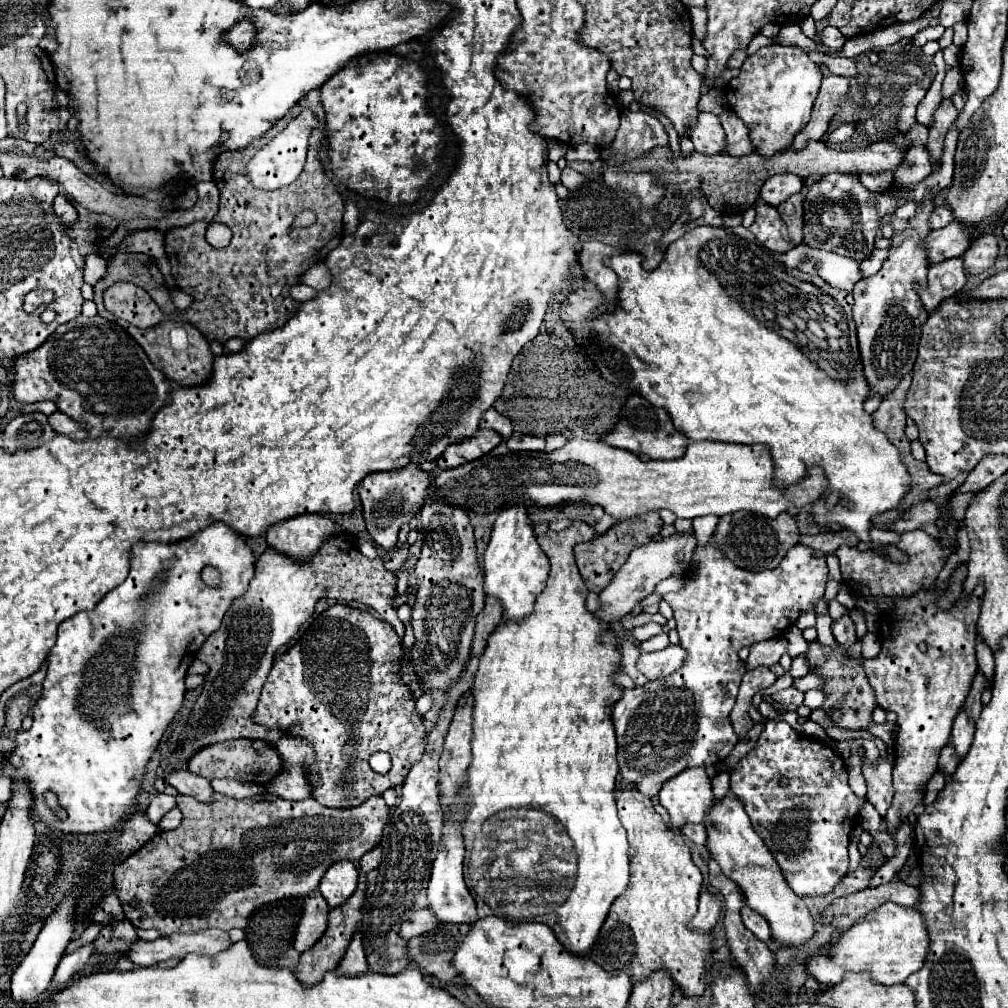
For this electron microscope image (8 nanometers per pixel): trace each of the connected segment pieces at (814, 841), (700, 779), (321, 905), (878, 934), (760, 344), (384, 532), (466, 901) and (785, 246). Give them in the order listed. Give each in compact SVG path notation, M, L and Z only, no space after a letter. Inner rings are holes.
M765 721L755 747L731 771L731 793L743 803L753 829L779 863L789 887L799 897L823 897L847 875L849 833L855 829L867 797L857 797L853 793L845 761L831 747L797 733L783 721Z
M685 769L685 773L671 777L659 791L659 799L675 829L681 829L685 823L703 823L705 815L715 805L705 769Z
M315 893L303 901L303 913L301 913L299 927L297 927L295 941L293 941L293 947L299 953L303 953L311 945L315 945L315 941L325 933L327 913L329 913L329 905L319 893Z
M883 903L879 909L867 913L863 921L845 931L835 943L827 943L823 951L807 963L807 973L823 985L837 985L847 971L869 971L873 981L881 985L905 983L911 973L923 967L929 945L929 931L919 909Z
M695 227L693 231L679 237L675 243L671 243L665 249L665 257L655 271L645 271L641 267L641 261L643 261L643 257L637 253L623 253L623 255L615 255L615 257L607 259L607 267L611 267L619 277L619 297L617 297L617 309L613 313L603 313L599 317L591 313L595 307L601 305L603 297L595 289L595 285L587 283L587 281L573 285L573 293L569 293L569 297L563 301L563 307L561 307L563 321L573 331L575 339L585 347L587 355L591 357L593 365L601 371L601 375L613 385L619 385L619 387L627 385L627 387L637 389L651 405L665 409L671 415L673 425L679 427L681 433L687 435L689 439L727 441L727 443L741 443L741 445L765 445L773 457L773 467L775 467L773 485L777 489L789 489L789 487L801 483L811 467L821 467L829 481L829 487L823 491L823 495L817 501L811 503L815 523L819 527L835 523L841 529L853 531L855 537L859 537L859 541L881 551L889 561L895 561L895 563L907 561L907 553L903 553L895 545L875 547L875 543L869 537L871 517L891 511L903 501L903 497L907 495L907 489L911 489L911 485L909 485L911 475L907 473L907 467L903 465L897 447L893 447L891 441L887 441L885 433L879 433L879 429L875 429L873 415L869 415L863 409L863 403L869 395L869 385L867 385L867 379L863 377L859 341L857 341L857 333L855 333L855 321L851 315L853 293L847 293L847 291L841 291L835 287L827 287L827 283L821 281L819 277L809 277L797 269L787 269L779 261L765 255L755 243L745 241L735 235L729 235L719 227ZM833 491L839 495L839 501L833 507L827 507L827 497Z
M407 465L403 469L387 471L387 473L373 473L359 483L359 497L363 503L367 531L373 537L373 543L379 551L387 553L395 549L397 533L401 525L409 523L419 513L419 509L425 505L429 485L431 485L429 475L423 473L417 465Z
M445 823L441 851L439 851L437 859L433 861L431 881L427 887L429 909L441 923L473 923L473 921L477 921L475 901L473 901L473 897L465 885L465 879L463 879L463 855L465 855L465 847L463 847L463 837L461 837L459 829L457 827L453 829L453 825Z
M757 199L755 211L757 211L757 215L755 215L755 221L749 229L757 237L757 241L775 253L789 251L793 245L787 237L787 229L783 225L783 219L779 217L777 207L767 205L765 201Z

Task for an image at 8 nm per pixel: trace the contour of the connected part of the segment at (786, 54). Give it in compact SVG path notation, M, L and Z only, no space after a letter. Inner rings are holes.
M767 45L745 59L741 73L729 83L727 101L733 109L733 113L739 119L743 119L745 125L751 129L751 141L755 141L753 145L761 155L779 153L781 149L785 149L793 143L795 133L799 133L811 117L811 109L813 109L815 97L819 93L821 79L823 79L823 73L821 73L819 65L813 63L799 49L791 49L791 47L783 47L783 45Z

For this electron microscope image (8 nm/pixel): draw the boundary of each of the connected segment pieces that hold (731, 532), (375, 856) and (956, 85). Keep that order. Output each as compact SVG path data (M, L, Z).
M737 511L719 519L719 525L715 529L715 541L721 547L721 551L739 567L761 571L773 569L781 563L785 553L799 541L799 529L791 513L781 513L779 517L771 519L753 511Z
M379 845L373 847L369 853L365 853L359 861L359 871L361 873L369 873L371 869L377 869L379 867L379 861L381 861L381 849Z
M951 67L946 71L942 83L942 97L951 97L962 87L964 75L960 67Z

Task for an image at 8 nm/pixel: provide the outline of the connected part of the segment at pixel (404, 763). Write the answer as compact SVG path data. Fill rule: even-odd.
M343 603L331 605L325 619L315 617L307 627L307 633L281 657L275 659L273 669L263 685L261 699L253 719L259 725L281 729L287 735L305 737L317 747L317 761L311 767L313 797L327 807L355 807L371 795L383 795L383 791L403 783L411 765L417 763L425 751L425 725L415 715L415 701L409 687L401 683L401 669L393 671L393 663L399 663L403 649L395 629L377 619L371 611L355 609ZM375 751L387 751L391 755L391 769L385 775L375 773L369 767L369 757Z

